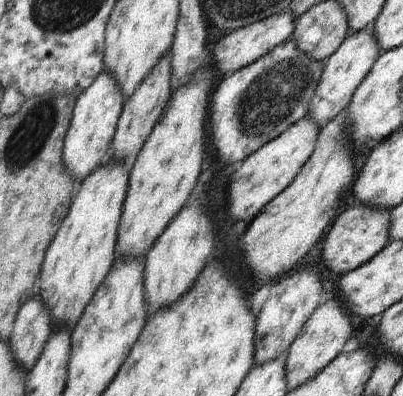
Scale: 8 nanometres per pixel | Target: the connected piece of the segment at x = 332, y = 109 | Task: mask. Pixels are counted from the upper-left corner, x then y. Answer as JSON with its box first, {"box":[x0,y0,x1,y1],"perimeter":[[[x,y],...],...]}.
{"box":[308,24,381,129],"perimeter":[[[369,24],[367,28],[348,35],[331,57],[321,61],[323,64],[322,74],[317,84],[316,93],[313,94],[308,105],[308,116],[315,121],[319,129],[325,127],[327,123],[346,109],[357,86],[367,77],[374,61],[381,53],[377,40],[372,34],[372,27],[373,24]]]}

